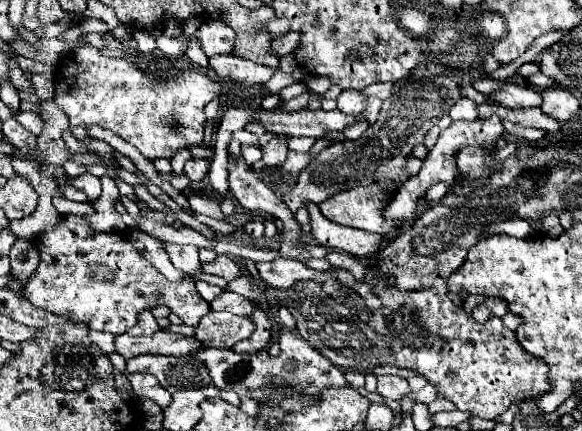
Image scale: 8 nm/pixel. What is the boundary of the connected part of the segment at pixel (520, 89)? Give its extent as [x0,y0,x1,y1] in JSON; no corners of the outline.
[489,84,543,108]

